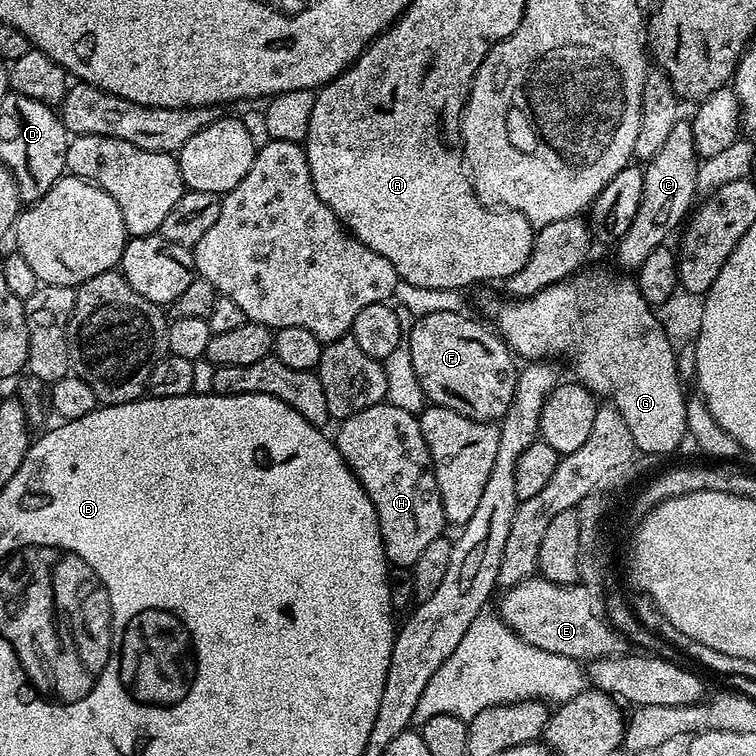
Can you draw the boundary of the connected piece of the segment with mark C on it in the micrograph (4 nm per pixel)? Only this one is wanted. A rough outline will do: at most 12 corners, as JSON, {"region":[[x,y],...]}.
{"region":[[692,125],[643,165],[642,202],[616,260],[638,270],[698,193]]}

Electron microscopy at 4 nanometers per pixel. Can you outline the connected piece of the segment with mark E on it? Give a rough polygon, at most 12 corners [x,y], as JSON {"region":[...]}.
{"region":[[537,574],[499,618],[530,646],[579,662],[621,651],[605,601]]}

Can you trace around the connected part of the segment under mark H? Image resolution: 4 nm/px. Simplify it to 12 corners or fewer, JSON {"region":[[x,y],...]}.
{"region":[[383,402],[335,446],[374,502],[384,551],[412,568],[446,528],[426,438]]}

